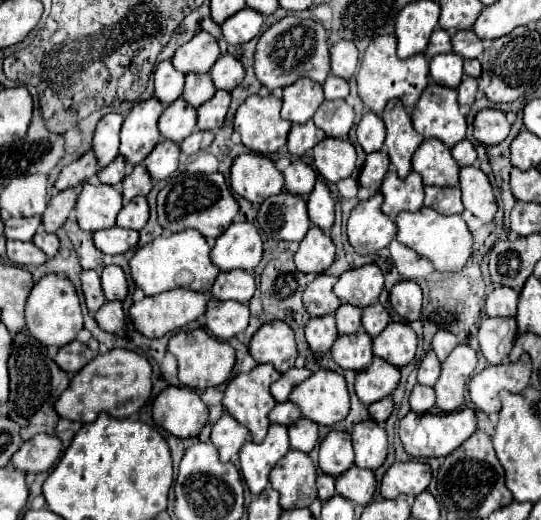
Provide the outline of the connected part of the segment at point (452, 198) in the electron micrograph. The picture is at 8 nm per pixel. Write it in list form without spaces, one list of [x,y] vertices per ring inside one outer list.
[[[425,186],[425,206],[441,212],[441,214],[461,214],[461,190],[459,188],[439,188]]]

